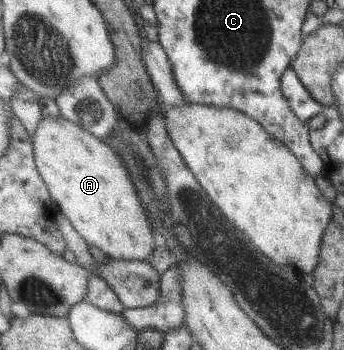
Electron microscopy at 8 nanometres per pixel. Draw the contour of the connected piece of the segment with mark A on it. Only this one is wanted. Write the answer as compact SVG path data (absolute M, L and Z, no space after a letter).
M44 115L32 135L35 160L58 209L86 243L117 260L148 260L156 243L141 197L115 149L61 115Z

